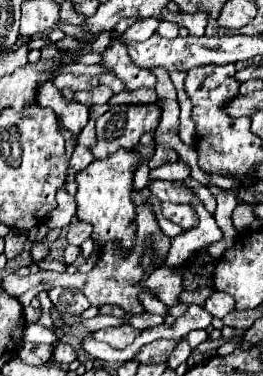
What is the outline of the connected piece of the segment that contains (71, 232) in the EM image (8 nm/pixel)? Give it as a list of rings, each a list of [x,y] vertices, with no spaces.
[[[72,221],[70,227],[68,227],[68,233],[66,233],[66,239],[70,245],[80,245],[84,243],[86,239],[90,239],[92,235],[92,227],[84,221]]]

